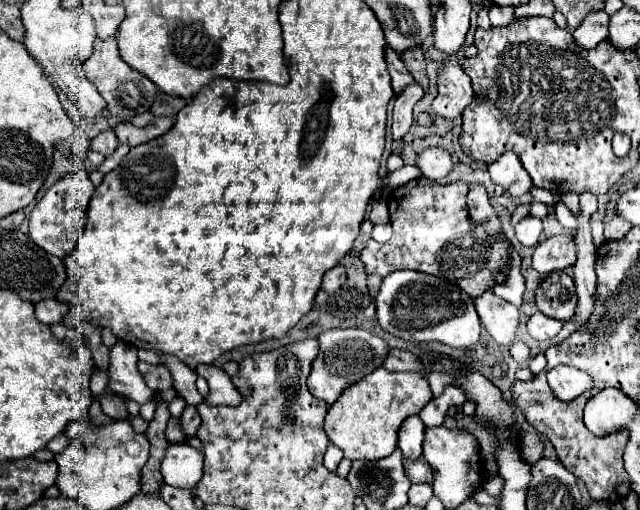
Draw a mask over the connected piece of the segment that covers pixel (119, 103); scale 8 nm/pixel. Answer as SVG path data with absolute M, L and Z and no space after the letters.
M114 37L96 39L94 51L82 63L82 69L86 73L86 79L98 89L98 93L108 103L110 115L116 117L120 123L126 123L130 117L148 111L150 105L154 103L156 91L158 91L156 85L148 77L144 77L142 73L138 73L136 69L132 69L128 63L124 63L124 59L118 55L118 45L116 45Z

